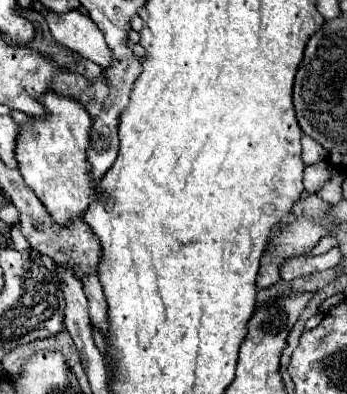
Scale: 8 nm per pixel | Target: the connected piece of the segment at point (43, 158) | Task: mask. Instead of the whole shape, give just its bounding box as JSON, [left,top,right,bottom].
[16,93,98,225]

